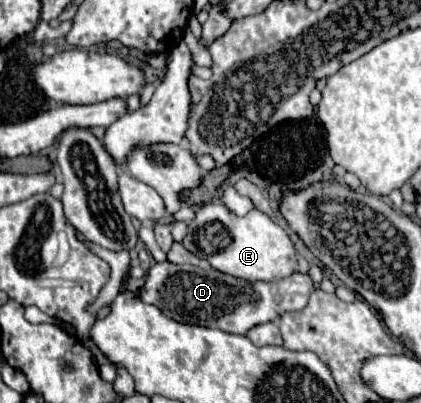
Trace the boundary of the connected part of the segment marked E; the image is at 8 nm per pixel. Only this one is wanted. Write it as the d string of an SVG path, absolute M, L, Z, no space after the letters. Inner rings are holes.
M205 203L189 225L185 247L193 253L205 253L213 269L247 281L275 281L295 273L297 255L293 241L269 215L253 209L245 217L231 215L221 203Z

